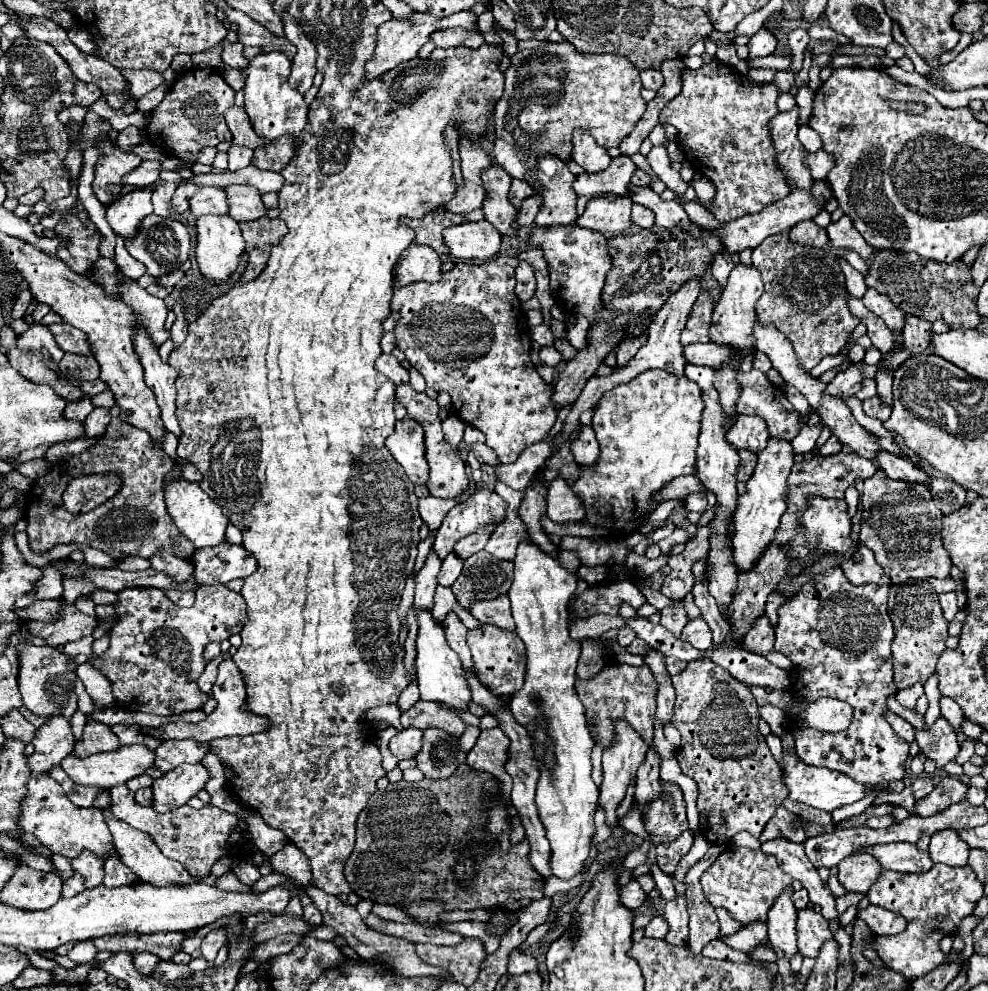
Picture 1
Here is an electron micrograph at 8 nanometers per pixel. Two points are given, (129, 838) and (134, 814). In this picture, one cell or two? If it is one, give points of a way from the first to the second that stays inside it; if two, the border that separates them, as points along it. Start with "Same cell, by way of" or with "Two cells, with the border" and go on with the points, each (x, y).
Two cells, with the border (110, 810), (117, 819), (132, 825), (135, 829), (148, 833), (165, 857), (179, 861), (193, 877), (198, 879)

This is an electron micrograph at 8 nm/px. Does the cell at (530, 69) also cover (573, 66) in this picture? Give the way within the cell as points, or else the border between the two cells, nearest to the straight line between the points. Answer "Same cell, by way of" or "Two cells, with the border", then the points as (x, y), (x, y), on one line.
Same cell, by way of (552, 66)

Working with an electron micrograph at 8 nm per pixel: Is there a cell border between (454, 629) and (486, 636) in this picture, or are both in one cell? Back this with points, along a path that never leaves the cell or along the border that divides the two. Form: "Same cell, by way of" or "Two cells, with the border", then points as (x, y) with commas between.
Two cells, with the border (468, 630), (466, 642), (468, 643), (468, 646), (470, 647), (472, 653), (474, 668), (476, 669), (475, 674)

